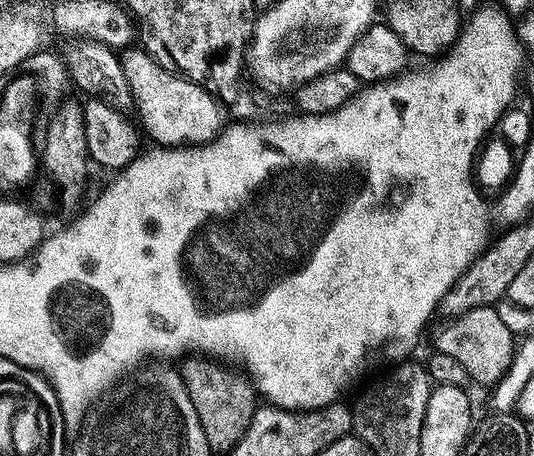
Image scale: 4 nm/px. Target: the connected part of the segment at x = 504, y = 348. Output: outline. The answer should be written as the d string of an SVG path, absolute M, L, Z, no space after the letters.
M495 307L472 308L463 313L446 332L440 336L438 351L453 357L469 374L471 383L495 386L512 365L518 340L510 330L506 330L502 318L498 318Z

